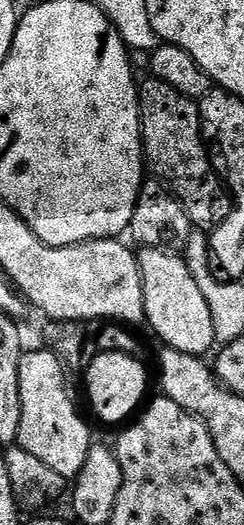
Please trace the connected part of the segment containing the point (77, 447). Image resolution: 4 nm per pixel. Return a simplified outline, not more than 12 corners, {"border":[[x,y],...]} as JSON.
{"border":[[21,353],[17,443],[75,479],[94,438],[63,364]]}

